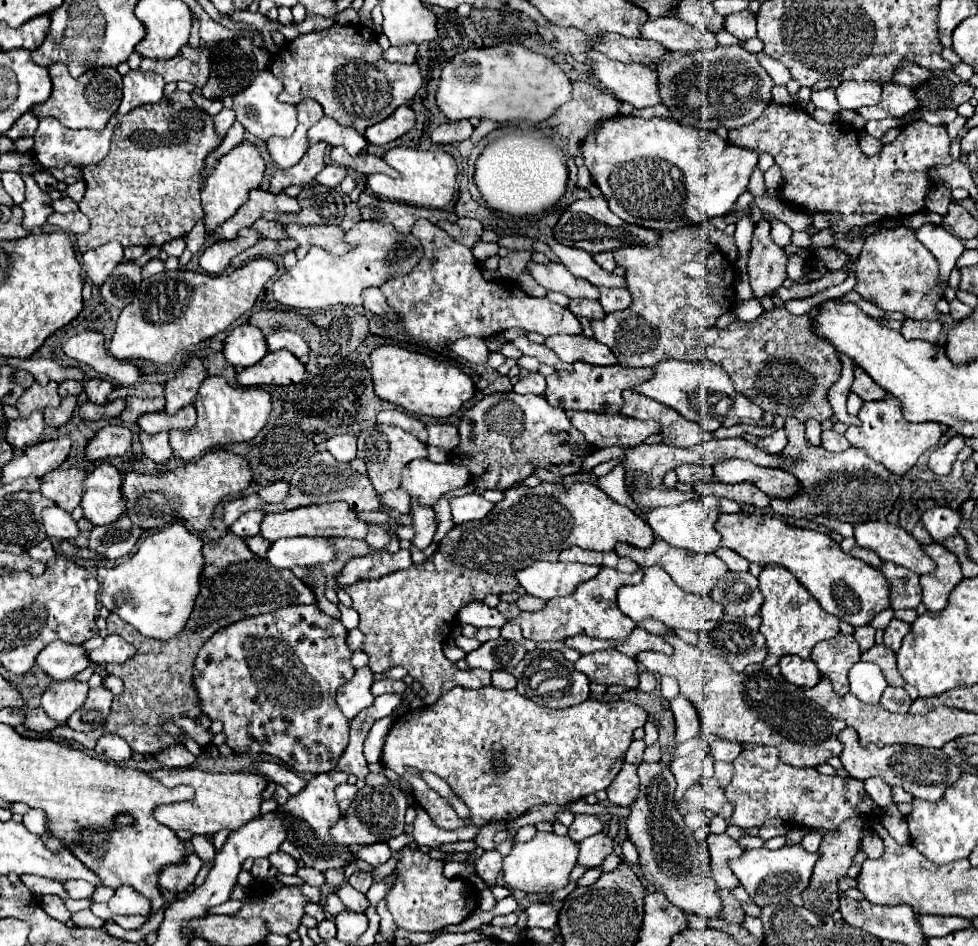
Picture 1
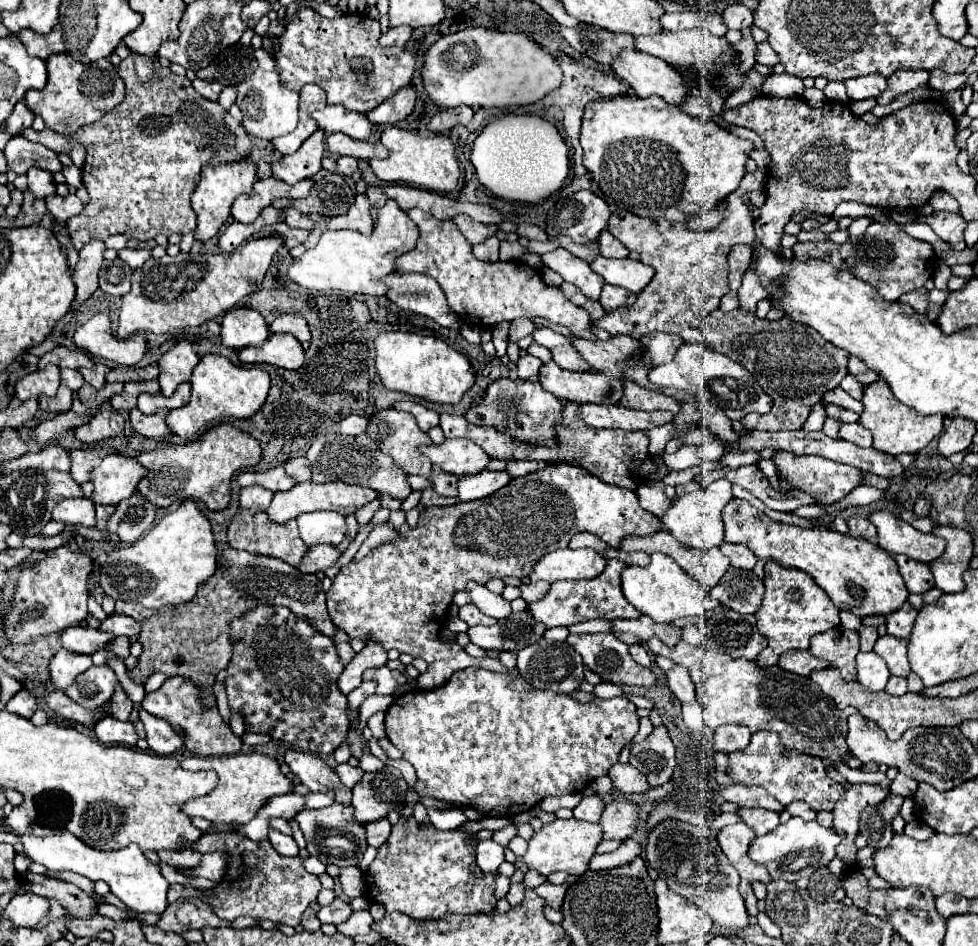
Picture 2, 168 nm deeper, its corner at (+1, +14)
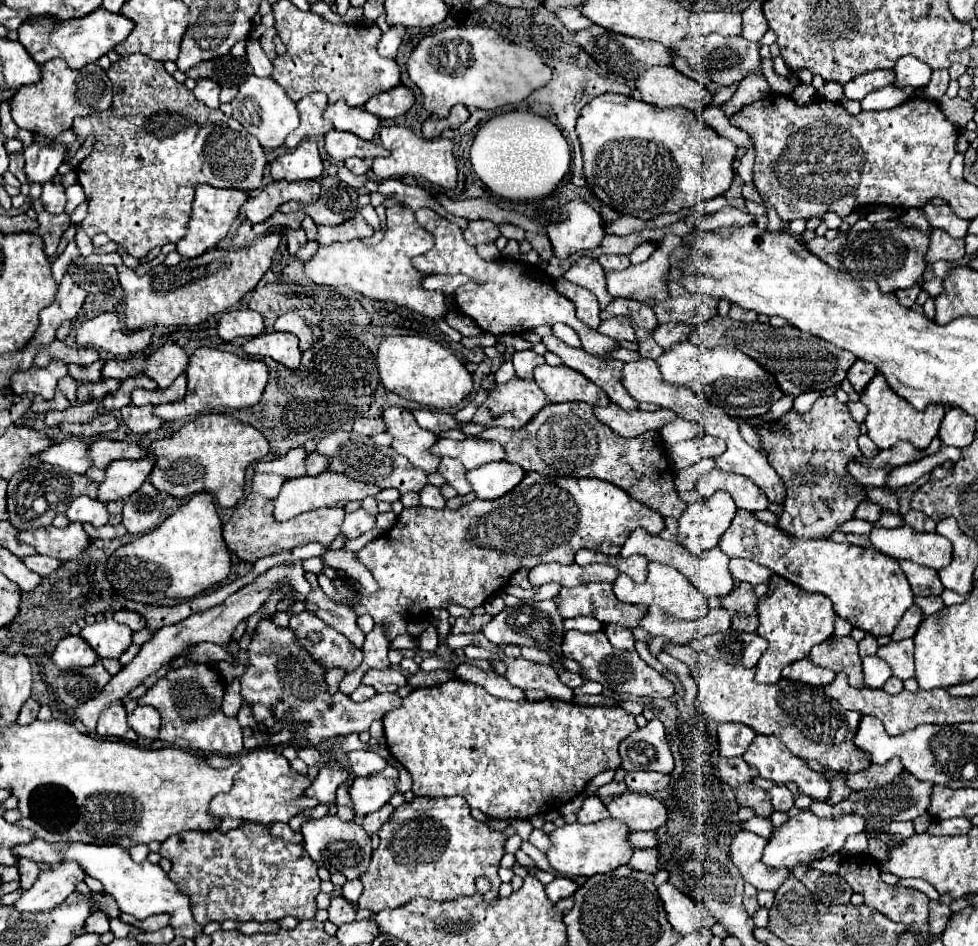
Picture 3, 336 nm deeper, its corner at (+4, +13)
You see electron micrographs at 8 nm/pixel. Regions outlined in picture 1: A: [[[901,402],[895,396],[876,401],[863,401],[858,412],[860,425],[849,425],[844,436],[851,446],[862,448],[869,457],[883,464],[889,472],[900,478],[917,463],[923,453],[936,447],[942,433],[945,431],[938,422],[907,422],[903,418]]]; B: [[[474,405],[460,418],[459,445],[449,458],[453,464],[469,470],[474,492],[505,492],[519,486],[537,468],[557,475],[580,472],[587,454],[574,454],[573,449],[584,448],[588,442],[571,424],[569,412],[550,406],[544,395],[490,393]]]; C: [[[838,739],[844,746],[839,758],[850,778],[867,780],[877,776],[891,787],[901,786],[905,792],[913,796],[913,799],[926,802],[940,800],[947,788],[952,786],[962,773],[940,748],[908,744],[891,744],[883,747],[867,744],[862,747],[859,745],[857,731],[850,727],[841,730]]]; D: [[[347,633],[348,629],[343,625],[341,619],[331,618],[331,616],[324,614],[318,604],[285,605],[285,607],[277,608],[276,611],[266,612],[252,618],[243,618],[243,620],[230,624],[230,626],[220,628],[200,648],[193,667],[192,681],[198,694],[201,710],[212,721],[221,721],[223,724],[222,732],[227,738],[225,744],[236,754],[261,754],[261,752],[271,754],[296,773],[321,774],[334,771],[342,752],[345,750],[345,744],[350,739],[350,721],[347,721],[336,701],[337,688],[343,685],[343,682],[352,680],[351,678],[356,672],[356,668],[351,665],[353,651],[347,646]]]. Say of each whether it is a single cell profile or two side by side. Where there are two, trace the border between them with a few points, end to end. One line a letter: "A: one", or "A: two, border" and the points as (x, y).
A: one
B: one
C: one
D: one

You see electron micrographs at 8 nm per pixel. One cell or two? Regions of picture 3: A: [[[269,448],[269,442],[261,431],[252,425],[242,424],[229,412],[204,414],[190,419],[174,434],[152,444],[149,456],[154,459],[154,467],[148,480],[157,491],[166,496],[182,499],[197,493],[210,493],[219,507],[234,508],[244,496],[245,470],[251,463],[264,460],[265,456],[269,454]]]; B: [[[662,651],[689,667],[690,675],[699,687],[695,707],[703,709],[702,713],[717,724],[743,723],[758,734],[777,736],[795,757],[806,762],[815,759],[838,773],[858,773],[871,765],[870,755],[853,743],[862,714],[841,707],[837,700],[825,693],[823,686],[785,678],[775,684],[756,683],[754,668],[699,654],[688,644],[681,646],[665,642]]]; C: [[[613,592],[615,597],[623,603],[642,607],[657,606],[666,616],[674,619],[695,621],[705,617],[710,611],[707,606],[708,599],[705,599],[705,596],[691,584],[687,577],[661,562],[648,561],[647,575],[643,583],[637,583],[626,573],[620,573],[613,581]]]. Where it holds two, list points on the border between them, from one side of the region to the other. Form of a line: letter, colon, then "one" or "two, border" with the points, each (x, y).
A: one
B: one
C: one

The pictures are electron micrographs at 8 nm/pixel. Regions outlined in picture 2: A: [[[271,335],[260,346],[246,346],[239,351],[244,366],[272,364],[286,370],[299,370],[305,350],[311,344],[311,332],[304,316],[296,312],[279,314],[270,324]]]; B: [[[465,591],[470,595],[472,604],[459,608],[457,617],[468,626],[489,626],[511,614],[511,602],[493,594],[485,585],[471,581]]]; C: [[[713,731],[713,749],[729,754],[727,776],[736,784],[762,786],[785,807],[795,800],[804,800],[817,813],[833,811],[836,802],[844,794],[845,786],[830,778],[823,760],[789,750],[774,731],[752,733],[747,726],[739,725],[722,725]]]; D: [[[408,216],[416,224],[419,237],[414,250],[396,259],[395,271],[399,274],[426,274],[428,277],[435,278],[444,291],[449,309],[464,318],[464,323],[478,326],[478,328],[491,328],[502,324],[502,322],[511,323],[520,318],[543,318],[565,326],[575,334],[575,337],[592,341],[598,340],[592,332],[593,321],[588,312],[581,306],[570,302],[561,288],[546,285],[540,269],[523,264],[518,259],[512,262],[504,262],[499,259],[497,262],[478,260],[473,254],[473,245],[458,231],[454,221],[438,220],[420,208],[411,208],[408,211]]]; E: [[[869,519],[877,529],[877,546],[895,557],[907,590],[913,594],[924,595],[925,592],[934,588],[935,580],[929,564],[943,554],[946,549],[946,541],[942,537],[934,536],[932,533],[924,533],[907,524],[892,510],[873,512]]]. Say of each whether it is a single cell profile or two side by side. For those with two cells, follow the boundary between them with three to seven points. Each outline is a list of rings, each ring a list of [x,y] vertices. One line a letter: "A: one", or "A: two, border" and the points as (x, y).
A: two, border (271, 334), (274, 332), (291, 333), (304, 350)
B: two, border (472, 603), (484, 613), (496, 621)
C: two, border (753, 733), (743, 749), (729, 754)
D: one
E: two, border (894, 556), (899, 553), (905, 554), (928, 565)

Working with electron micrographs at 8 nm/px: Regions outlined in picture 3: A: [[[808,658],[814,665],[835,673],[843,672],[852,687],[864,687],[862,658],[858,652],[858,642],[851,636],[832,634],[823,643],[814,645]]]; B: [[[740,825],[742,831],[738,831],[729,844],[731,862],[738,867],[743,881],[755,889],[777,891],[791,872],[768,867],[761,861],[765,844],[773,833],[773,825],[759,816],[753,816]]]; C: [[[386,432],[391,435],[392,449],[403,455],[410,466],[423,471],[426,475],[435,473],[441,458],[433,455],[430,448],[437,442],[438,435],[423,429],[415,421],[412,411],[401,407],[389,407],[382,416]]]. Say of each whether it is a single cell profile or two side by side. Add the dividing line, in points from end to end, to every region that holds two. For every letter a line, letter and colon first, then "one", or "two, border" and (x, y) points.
A: one
B: two, border (742, 830), (751, 830), (767, 839)
C: one

